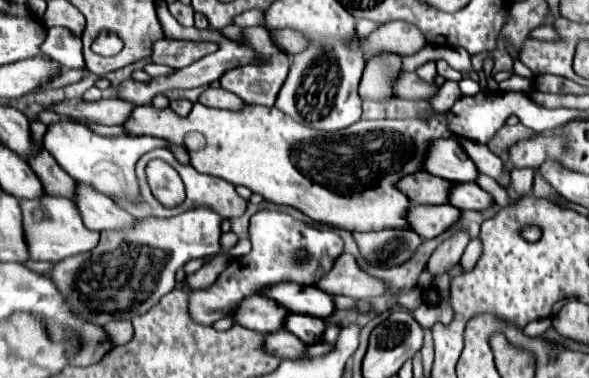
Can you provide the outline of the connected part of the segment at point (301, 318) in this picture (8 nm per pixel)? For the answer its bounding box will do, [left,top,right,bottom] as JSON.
[286,315,326,345]

